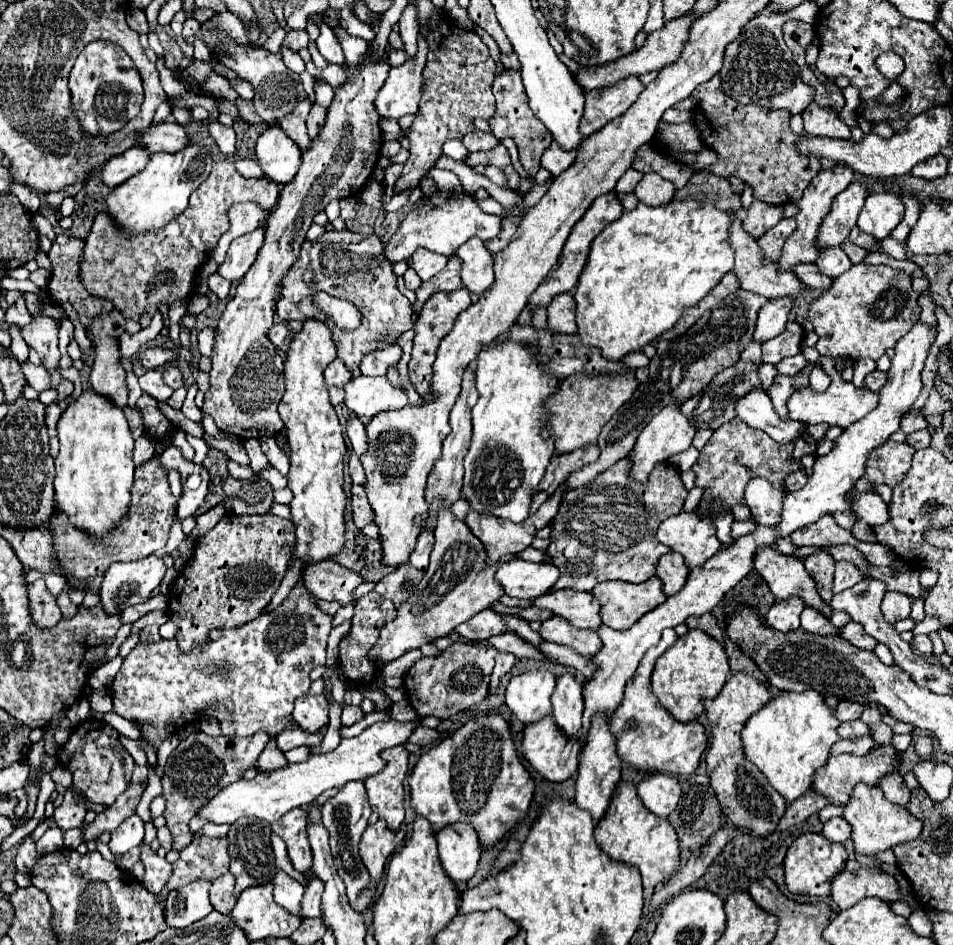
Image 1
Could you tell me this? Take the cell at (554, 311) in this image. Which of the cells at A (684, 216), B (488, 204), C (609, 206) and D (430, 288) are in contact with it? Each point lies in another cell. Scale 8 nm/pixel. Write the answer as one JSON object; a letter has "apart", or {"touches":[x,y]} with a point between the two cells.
{"A":{"touches":[574,312]},"B":"apart","C":{"touches":[558,296]},"D":"apart"}

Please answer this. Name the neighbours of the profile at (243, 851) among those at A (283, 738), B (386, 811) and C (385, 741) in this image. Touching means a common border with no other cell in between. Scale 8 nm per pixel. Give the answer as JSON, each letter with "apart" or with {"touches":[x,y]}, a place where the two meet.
{"A":"apart","B":"apart","C":{"touches":[251,818]}}

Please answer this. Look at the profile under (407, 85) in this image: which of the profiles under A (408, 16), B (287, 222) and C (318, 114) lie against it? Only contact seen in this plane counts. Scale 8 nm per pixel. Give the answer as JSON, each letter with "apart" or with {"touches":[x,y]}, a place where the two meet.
{"A":{"touches":[417,45]},"B":{"touches":[377,93]},"C":"apart"}

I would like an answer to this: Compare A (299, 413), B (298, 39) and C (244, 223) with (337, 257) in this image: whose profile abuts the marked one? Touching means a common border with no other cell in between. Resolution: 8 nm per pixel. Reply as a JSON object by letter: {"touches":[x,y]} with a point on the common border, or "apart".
{"A":{"touches":[329,330]},"B":"apart","C":"apart"}

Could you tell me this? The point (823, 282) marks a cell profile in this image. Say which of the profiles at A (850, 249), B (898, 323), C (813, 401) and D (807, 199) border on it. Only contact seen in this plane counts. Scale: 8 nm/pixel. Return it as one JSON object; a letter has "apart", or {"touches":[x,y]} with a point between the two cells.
{"A":"apart","B":{"touches":[830,286]},"C":"apart","D":{"touches":[802,263]}}

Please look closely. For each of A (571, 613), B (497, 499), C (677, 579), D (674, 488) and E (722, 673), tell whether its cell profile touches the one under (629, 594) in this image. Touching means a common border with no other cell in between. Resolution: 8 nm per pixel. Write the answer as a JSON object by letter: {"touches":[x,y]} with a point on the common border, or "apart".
{"A":{"touches":[598,605]},"B":"apart","C":{"touches":[662,585]},"D":{"touches":[623,580]},"E":"apart"}

